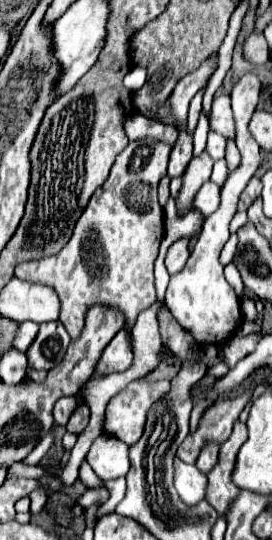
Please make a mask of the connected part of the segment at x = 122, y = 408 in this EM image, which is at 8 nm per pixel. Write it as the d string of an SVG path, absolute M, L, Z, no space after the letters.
M162 379L156 383L150 381L132 381L116 393L106 407L104 413L104 433L124 441L128 447L134 445L146 425L146 415L150 407L160 401L170 391L170 379Z

